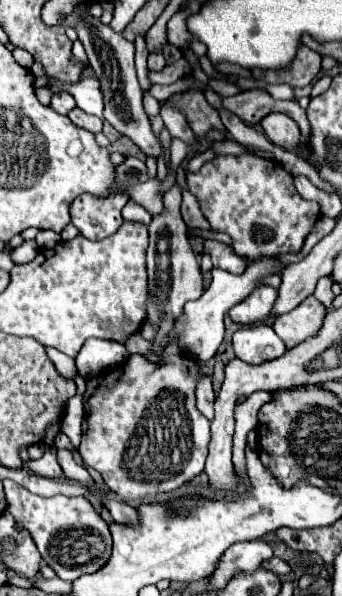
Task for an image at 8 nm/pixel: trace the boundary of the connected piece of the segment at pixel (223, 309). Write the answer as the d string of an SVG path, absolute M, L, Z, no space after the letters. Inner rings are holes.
M261 258L257 262L251 262L249 268L245 270L245 274L241 274L241 276L229 274L225 270L219 270L219 268L213 268L211 274L213 274L211 286L203 292L203 296L199 300L193 300L193 302L185 304L183 314L177 318L173 330L159 342L161 348L167 348L169 344L177 342L179 350L195 356L195 359L199 360L199 362L207 362L209 358L215 356L215 352L217 352L217 348L219 348L219 344L223 340L223 332L225 332L223 318L229 312L229 308L233 308L235 304L245 300L247 294L255 286L259 286L259 276L263 276L263 274L279 274L279 272L277 272L275 258Z

